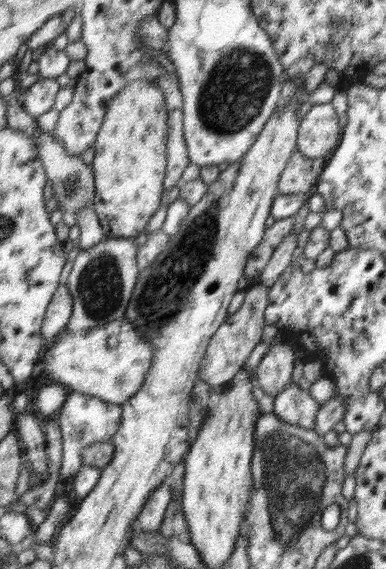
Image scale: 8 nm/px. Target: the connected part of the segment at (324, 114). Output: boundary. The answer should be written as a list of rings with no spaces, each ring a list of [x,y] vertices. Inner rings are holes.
[[[331,102],[314,105],[299,124],[296,149],[311,159],[324,157],[336,147],[341,133]]]

